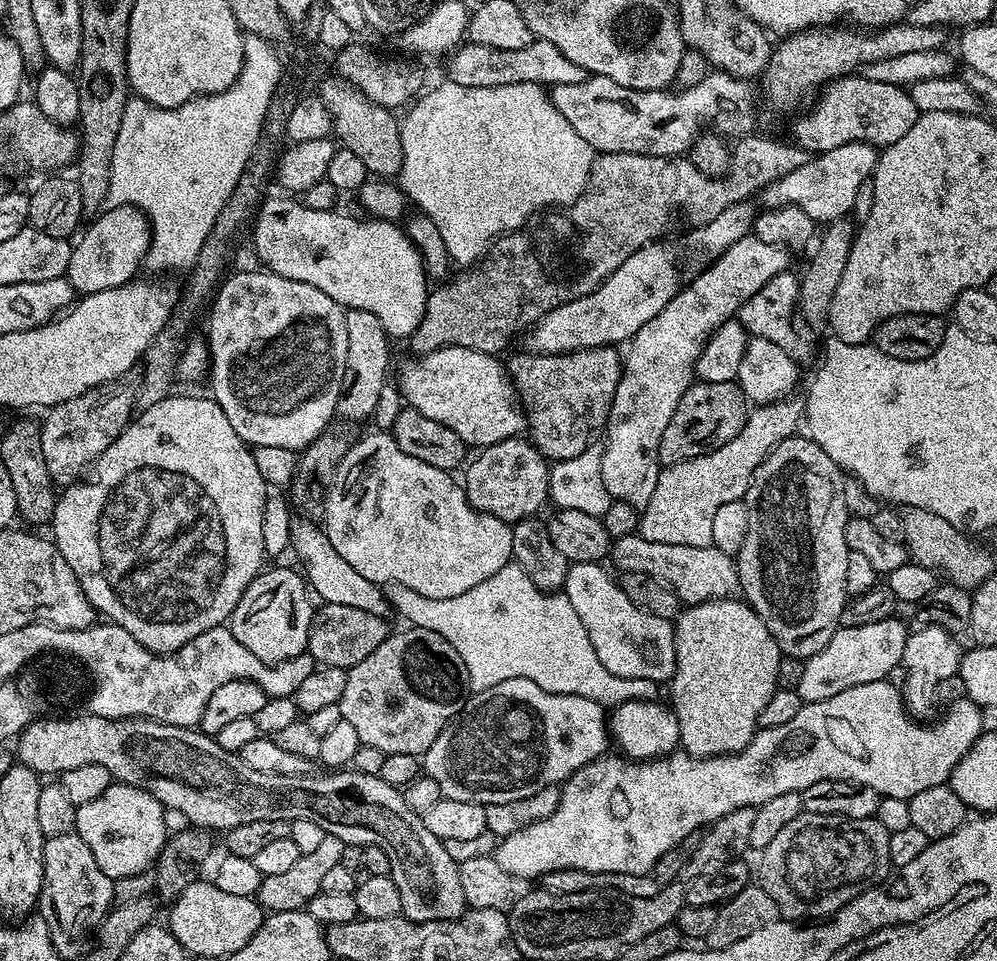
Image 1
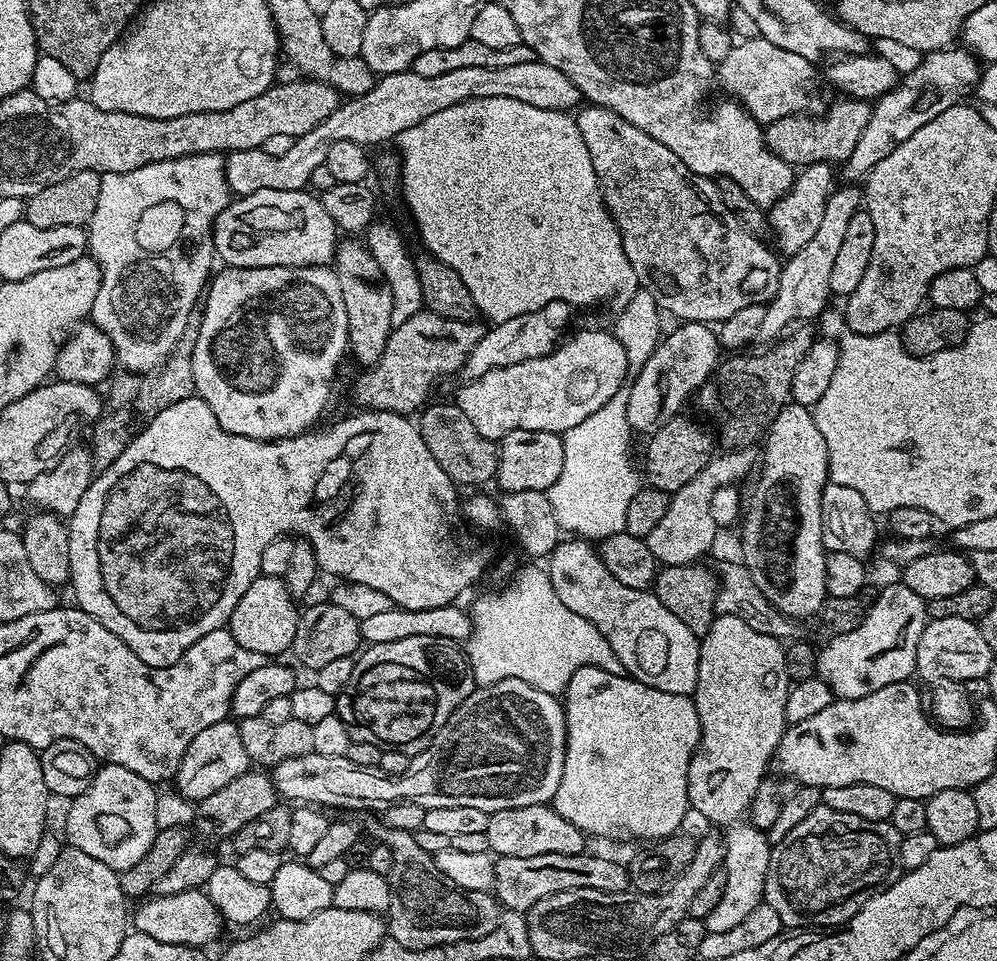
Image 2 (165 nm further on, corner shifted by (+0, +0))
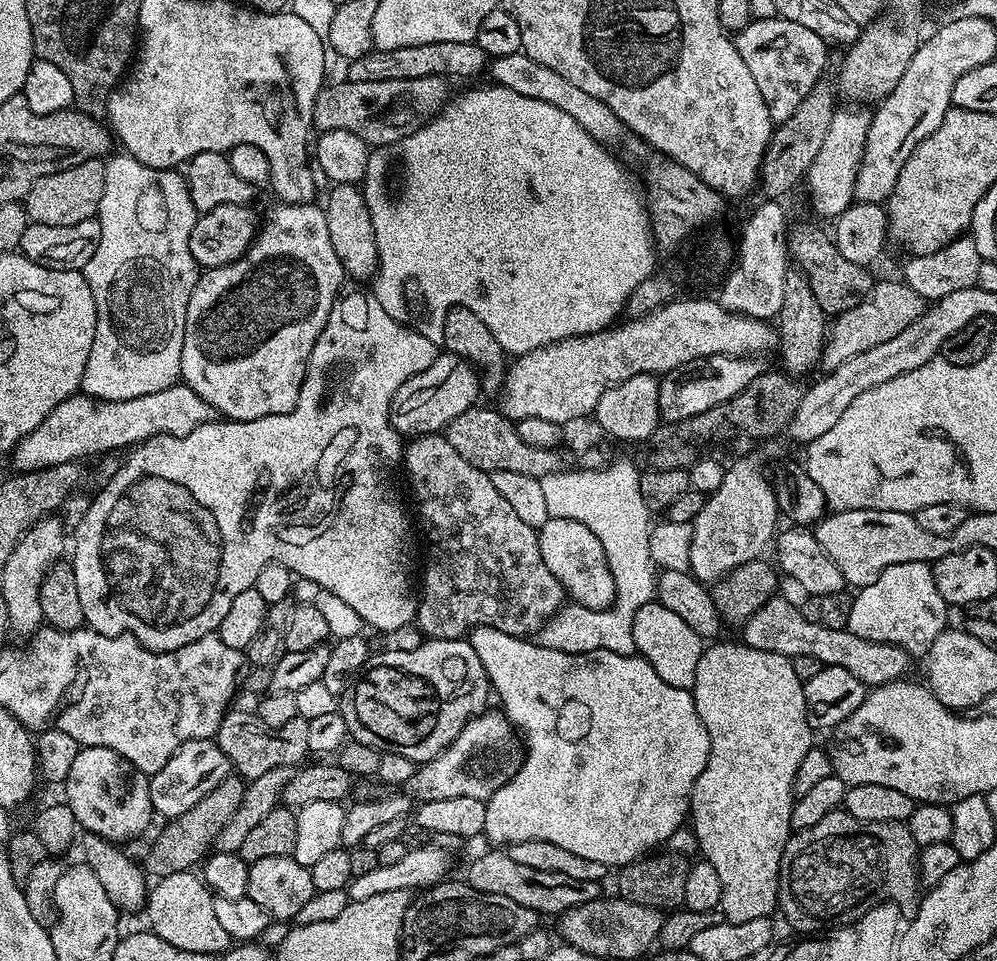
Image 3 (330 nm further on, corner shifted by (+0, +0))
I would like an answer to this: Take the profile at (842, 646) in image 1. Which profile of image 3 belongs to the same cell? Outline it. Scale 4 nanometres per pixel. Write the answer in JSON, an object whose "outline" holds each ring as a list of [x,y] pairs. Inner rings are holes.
{"outline":[[[898,562],[898,566],[886,566],[878,582],[870,582],[870,586],[859,589],[852,596],[847,629],[858,634],[858,638],[866,638],[870,642],[897,644],[899,648],[908,652],[909,657],[923,657],[934,638],[938,638],[938,634],[942,634],[949,627],[948,612],[949,604],[942,598],[942,594],[938,594],[938,586],[934,586],[932,566],[926,562]]]}

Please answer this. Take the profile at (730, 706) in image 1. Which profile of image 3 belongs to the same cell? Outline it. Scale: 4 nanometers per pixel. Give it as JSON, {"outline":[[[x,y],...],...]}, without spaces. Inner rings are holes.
{"outline":[[[712,642],[704,649],[704,653],[698,658],[698,674],[694,678],[694,686],[690,689],[694,698],[694,706],[698,710],[698,718],[708,731],[710,738],[710,754],[706,762],[706,770],[698,774],[698,782],[692,788],[690,797],[690,827],[696,834],[698,852],[701,857],[718,872],[721,882],[721,900],[719,909],[724,913],[725,921],[731,924],[753,921],[754,918],[768,918],[777,911],[780,898],[780,867],[782,866],[782,854],[786,850],[788,837],[792,835],[792,805],[794,797],[792,787],[796,781],[796,775],[800,764],[806,758],[806,754],[814,747],[814,729],[808,725],[806,718],[806,694],[802,676],[796,673],[796,668],[789,657],[782,654],[774,654],[770,650],[754,650],[749,644],[737,642],[737,644],[720,644]]]}

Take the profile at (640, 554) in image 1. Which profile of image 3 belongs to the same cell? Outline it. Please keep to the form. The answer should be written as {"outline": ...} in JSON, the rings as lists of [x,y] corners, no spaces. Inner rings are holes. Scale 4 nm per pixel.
{"outline":[[[775,594],[760,609],[754,610],[742,629],[743,643],[749,644],[754,650],[770,650],[789,658],[813,656],[817,665],[842,666],[842,670],[850,670],[850,674],[854,674],[854,678],[858,678],[869,689],[893,684],[909,675],[909,654],[897,644],[870,642],[866,638],[858,638],[858,634],[847,628],[831,628],[806,622],[799,607],[795,603],[792,605],[782,594]]]}

